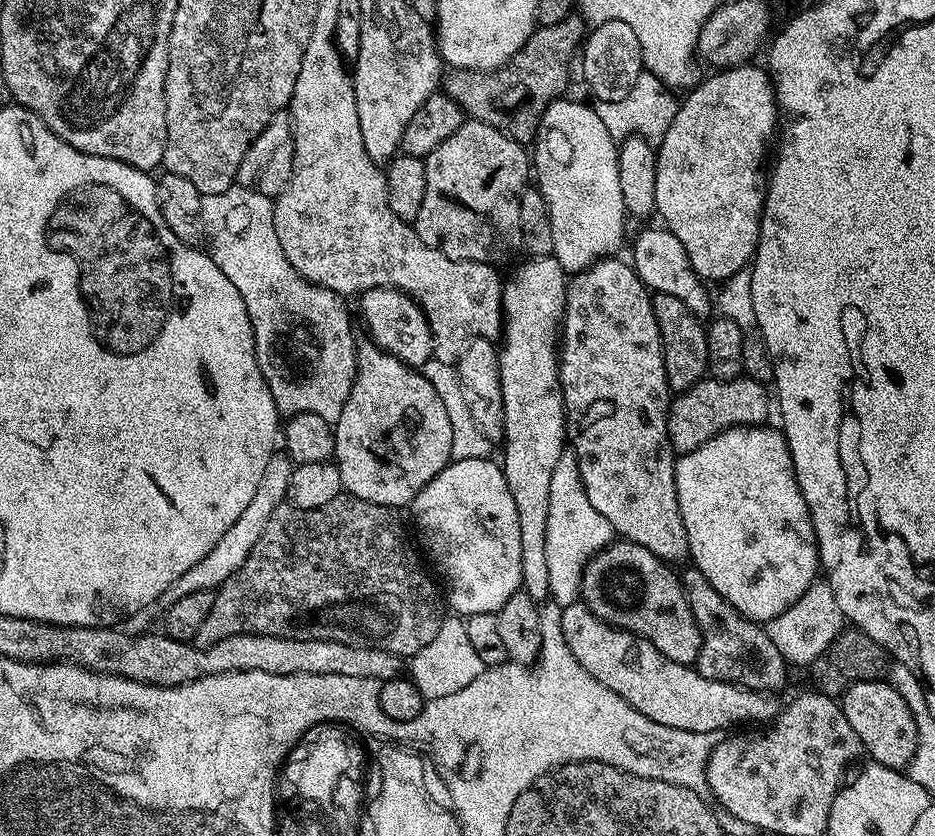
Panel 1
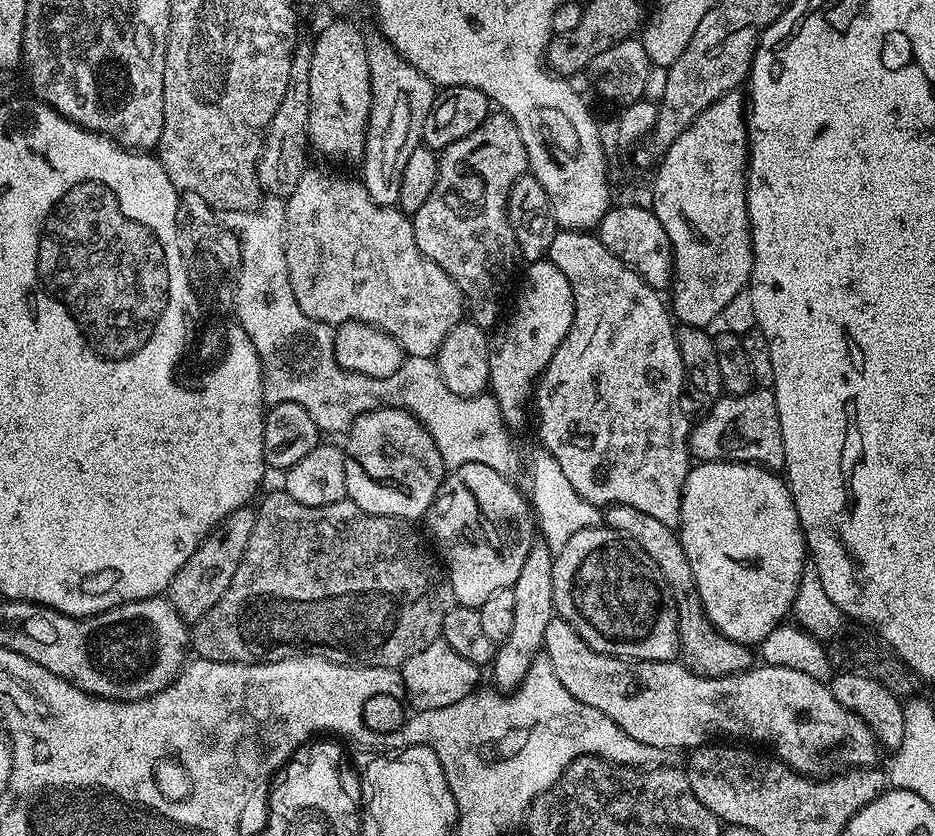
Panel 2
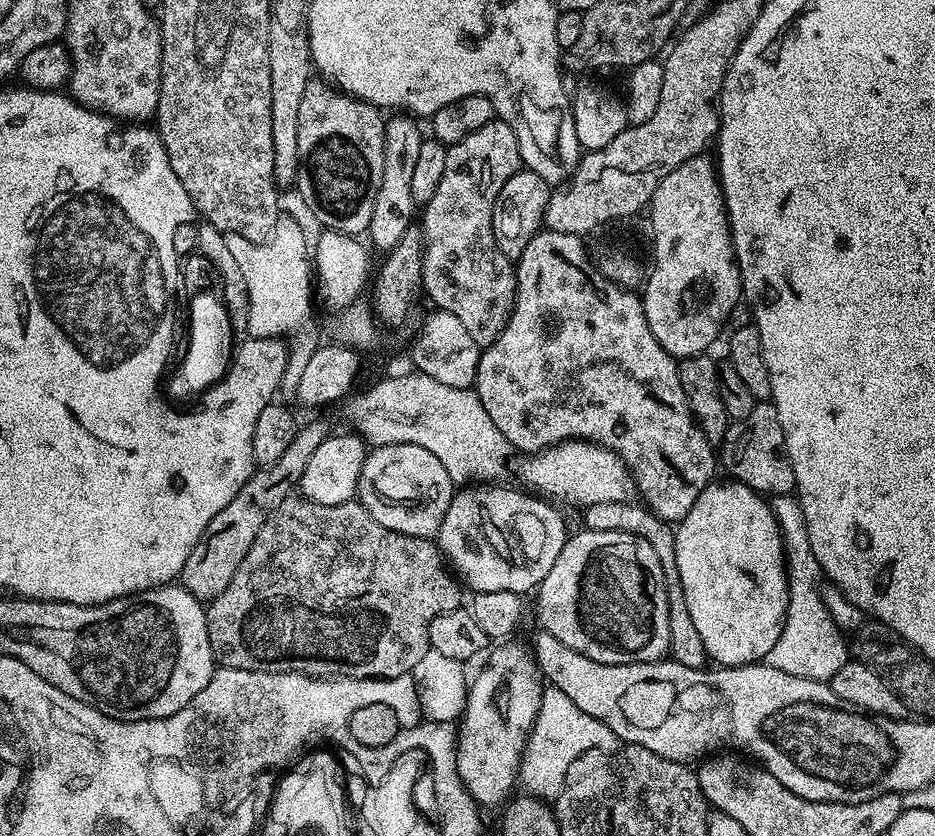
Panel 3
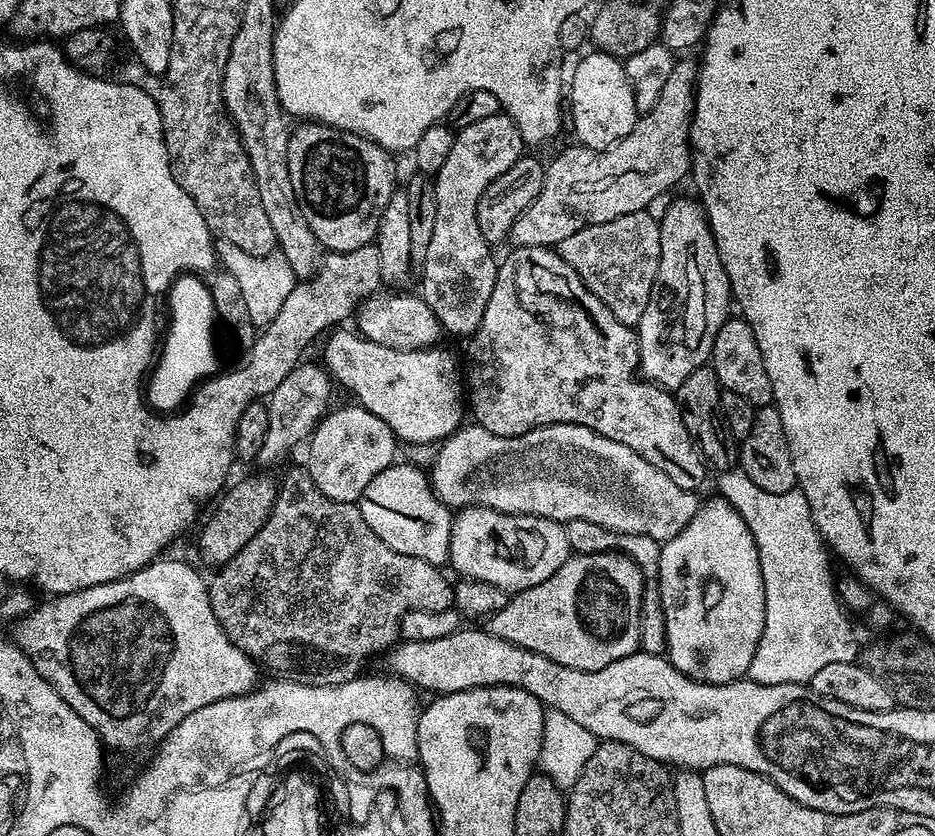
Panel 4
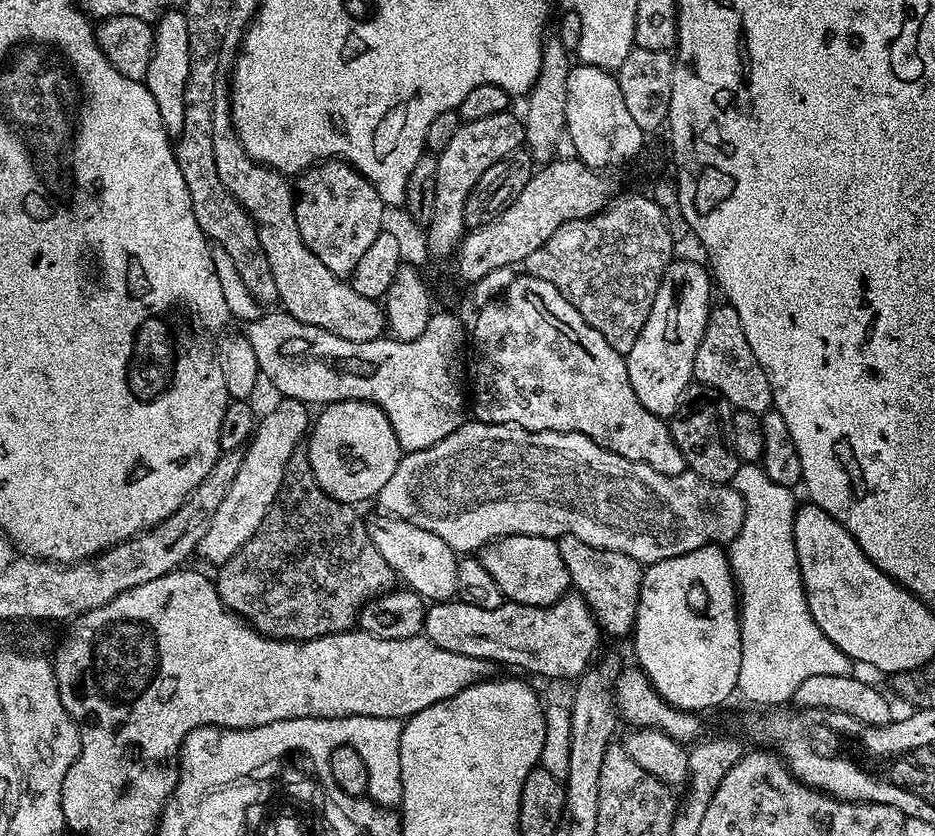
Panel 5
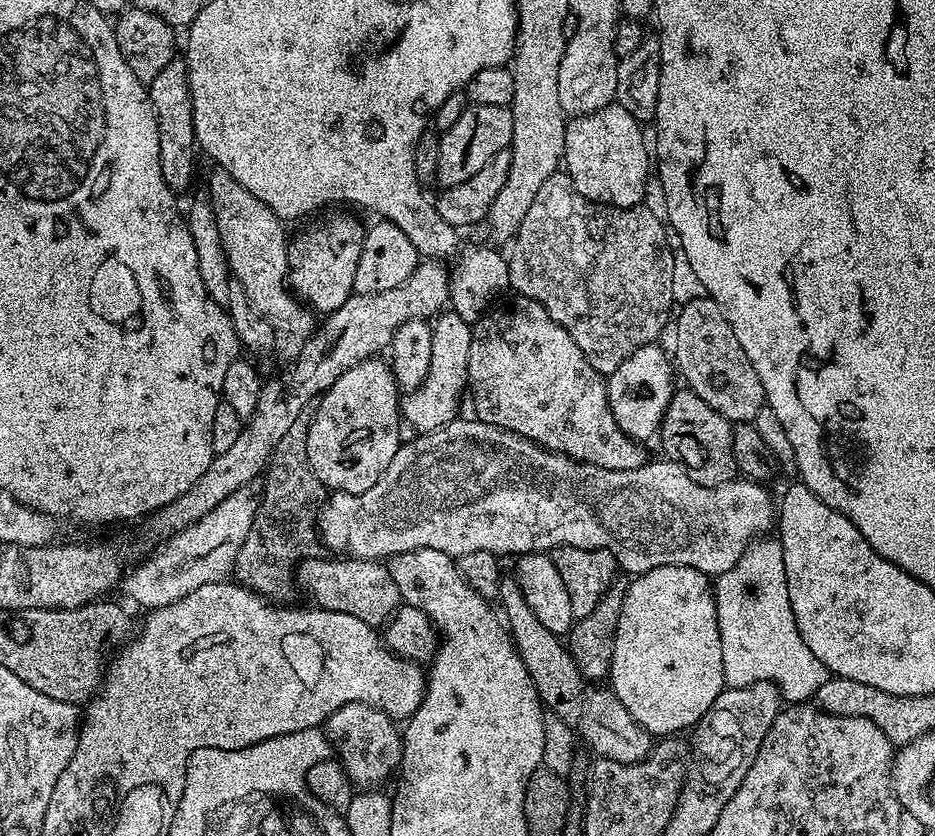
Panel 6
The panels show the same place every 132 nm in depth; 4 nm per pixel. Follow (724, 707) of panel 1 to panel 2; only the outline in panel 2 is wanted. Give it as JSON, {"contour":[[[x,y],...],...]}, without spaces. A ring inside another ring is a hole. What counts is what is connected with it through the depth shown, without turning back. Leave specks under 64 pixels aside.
{"contour":[[[554,618],[546,626],[542,652],[543,655],[547,656],[550,666],[554,666],[554,674],[558,674],[562,686],[566,686],[566,690],[570,690],[570,694],[574,694],[574,698],[578,698],[586,706],[594,706],[594,710],[602,710],[602,714],[606,714],[606,718],[610,718],[615,724],[622,726],[622,730],[626,730],[626,734],[630,734],[630,738],[638,738],[638,742],[646,742],[646,746],[658,746],[669,750],[685,750],[684,748],[695,750],[707,745],[711,741],[708,740],[711,736],[733,736],[736,739],[733,741],[736,742],[757,740],[760,744],[772,744],[773,750],[771,749],[771,751],[783,760],[789,768],[811,778],[828,778],[833,774],[843,773],[845,770],[871,768],[877,763],[876,755],[882,752],[882,748],[877,743],[876,736],[871,732],[870,726],[858,714],[852,713],[841,702],[838,702],[831,687],[825,681],[815,680],[810,678],[810,674],[802,674],[800,671],[790,670],[786,666],[761,663],[759,666],[747,668],[744,672],[736,672],[732,676],[696,676],[680,662],[670,660],[625,660],[618,656],[607,656],[601,652],[596,652],[586,642],[582,642],[580,635],[566,621],[559,618]]]}

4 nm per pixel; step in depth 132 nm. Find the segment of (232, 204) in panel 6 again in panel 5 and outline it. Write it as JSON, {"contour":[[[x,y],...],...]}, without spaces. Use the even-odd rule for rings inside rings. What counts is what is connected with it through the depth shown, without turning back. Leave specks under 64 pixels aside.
{"contour":[[[217,87],[212,107],[212,145],[214,146],[214,164],[218,170],[218,178],[222,186],[243,206],[248,209],[252,221],[256,223],[256,233],[260,239],[262,250],[266,254],[266,262],[270,262],[270,274],[274,278],[278,304],[284,312],[300,319],[310,326],[332,331],[340,338],[350,342],[366,342],[383,337],[386,332],[386,317],[384,309],[371,296],[358,294],[347,279],[334,275],[302,242],[302,234],[298,230],[298,222],[294,214],[294,188],[289,177],[273,172],[271,168],[252,160],[250,154],[242,146],[236,136],[236,127],[232,124],[232,102],[227,87]]]}

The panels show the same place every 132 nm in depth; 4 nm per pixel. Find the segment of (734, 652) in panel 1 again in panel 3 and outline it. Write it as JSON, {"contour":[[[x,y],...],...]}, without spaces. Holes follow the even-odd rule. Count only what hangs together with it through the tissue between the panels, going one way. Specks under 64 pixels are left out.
{"contour":[[[594,502],[583,509],[584,528],[590,530],[614,530],[615,532],[629,532],[638,538],[646,538],[650,546],[654,546],[654,554],[658,554],[658,562],[662,566],[662,578],[666,590],[666,602],[668,603],[668,617],[670,618],[670,656],[677,664],[687,668],[704,668],[706,657],[704,647],[698,638],[698,632],[694,630],[694,622],[690,622],[686,602],[682,594],[682,586],[676,569],[676,538],[673,529],[665,521],[649,511],[643,504],[637,502]]]}

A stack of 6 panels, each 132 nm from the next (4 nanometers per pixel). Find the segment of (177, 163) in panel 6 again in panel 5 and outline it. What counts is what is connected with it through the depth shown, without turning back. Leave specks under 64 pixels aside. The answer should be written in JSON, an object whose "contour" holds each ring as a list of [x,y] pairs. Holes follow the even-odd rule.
{"contour":[[[169,10],[155,21],[154,46],[150,64],[146,66],[146,78],[142,81],[154,94],[158,102],[158,114],[162,118],[161,127],[166,129],[169,137],[179,137],[182,121],[186,118],[186,78],[190,68],[190,30],[186,30],[186,18],[183,11]]]}

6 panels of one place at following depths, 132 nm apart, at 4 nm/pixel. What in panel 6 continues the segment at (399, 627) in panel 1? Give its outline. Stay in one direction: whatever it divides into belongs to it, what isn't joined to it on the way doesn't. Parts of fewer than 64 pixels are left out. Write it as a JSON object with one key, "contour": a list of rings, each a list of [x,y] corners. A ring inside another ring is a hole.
{"contour":[[[311,411],[298,414],[290,431],[278,441],[278,446],[274,446],[262,476],[264,492],[260,496],[256,517],[236,559],[235,583],[243,584],[245,588],[273,602],[291,601],[288,599],[292,591],[297,591],[294,569],[305,555],[304,543],[317,535],[318,513],[326,499],[324,483],[314,474],[310,466],[310,454],[306,454],[311,425]]]}

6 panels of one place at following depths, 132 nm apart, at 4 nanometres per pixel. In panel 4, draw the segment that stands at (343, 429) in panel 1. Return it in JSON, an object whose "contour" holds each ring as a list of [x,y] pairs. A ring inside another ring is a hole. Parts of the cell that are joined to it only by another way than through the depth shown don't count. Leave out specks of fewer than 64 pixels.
{"contour":[[[393,462],[382,474],[374,474],[370,486],[360,495],[358,507],[366,526],[398,554],[410,554],[430,564],[444,566],[449,563],[450,534],[452,533],[453,509],[436,497],[432,491],[430,476],[415,463]]]}

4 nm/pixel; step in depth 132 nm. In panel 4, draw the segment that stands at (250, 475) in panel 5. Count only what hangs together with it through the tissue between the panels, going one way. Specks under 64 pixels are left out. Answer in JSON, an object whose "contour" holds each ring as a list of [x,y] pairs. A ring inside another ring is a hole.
{"contour":[[[301,362],[296,365],[282,382],[267,397],[268,413],[270,414],[270,426],[266,430],[266,439],[262,442],[259,463],[276,464],[291,448],[296,448],[305,443],[316,431],[321,420],[329,411],[328,395],[334,389],[333,381],[319,363],[307,364]]]}

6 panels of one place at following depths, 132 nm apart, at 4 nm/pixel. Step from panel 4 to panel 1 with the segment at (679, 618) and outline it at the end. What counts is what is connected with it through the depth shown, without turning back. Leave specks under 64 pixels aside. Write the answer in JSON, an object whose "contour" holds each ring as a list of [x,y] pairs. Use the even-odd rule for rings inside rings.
{"contour":[[[768,427],[728,428],[722,434],[710,438],[710,442],[698,446],[698,450],[683,453],[676,462],[676,497],[678,498],[678,510],[682,514],[682,522],[686,526],[688,556],[691,563],[704,575],[706,582],[710,582],[710,586],[714,586],[714,590],[718,590],[718,594],[722,594],[722,598],[726,598],[726,602],[734,606],[734,610],[741,612],[746,619],[757,622],[773,620],[778,618],[778,614],[782,614],[782,610],[790,610],[790,606],[794,606],[794,602],[798,602],[798,598],[806,594],[806,590],[816,581],[821,571],[820,551],[816,548],[816,535],[812,529],[812,519],[808,513],[806,498],[802,498],[802,490],[796,481],[788,449],[788,439],[785,438],[779,427]]]}

